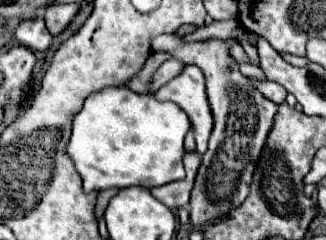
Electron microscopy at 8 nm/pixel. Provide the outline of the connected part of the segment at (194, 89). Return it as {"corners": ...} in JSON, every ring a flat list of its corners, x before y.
{"corners":[[196,66,184,68,178,78,170,80,158,92,154,92,154,98,160,102,170,100,188,114,196,132,196,150,204,154,212,134,212,110,208,104,204,72]]}

